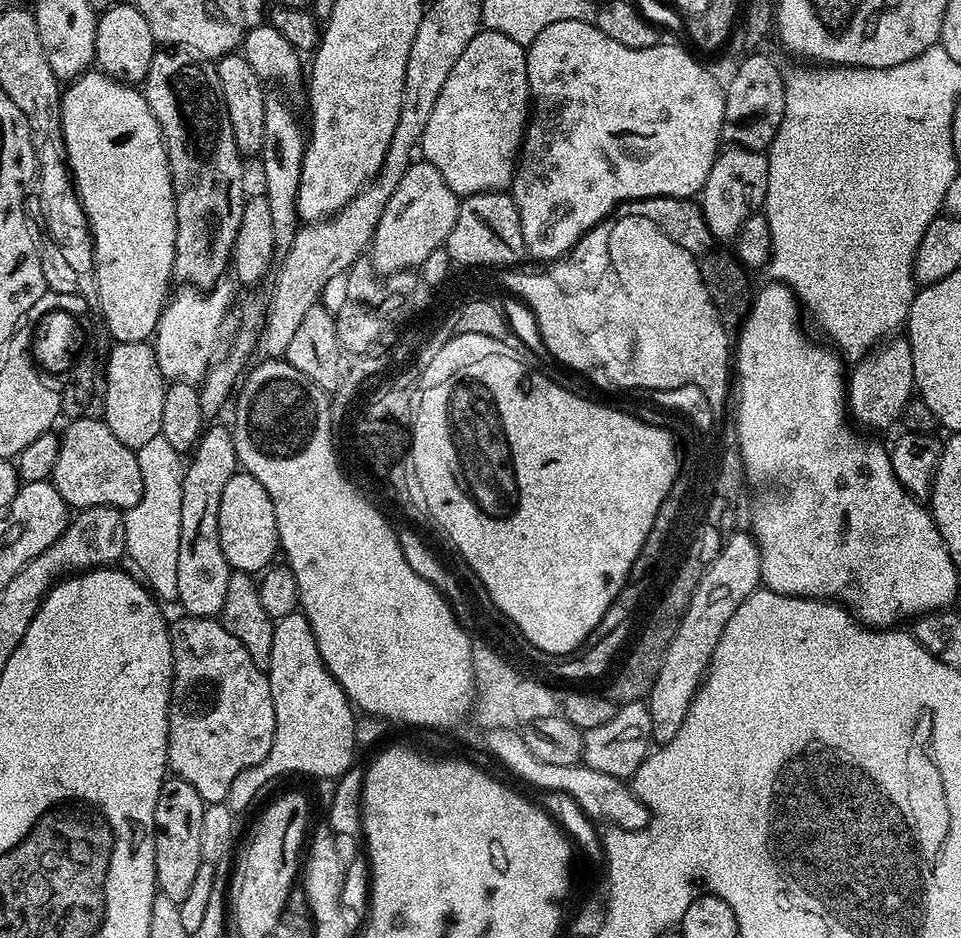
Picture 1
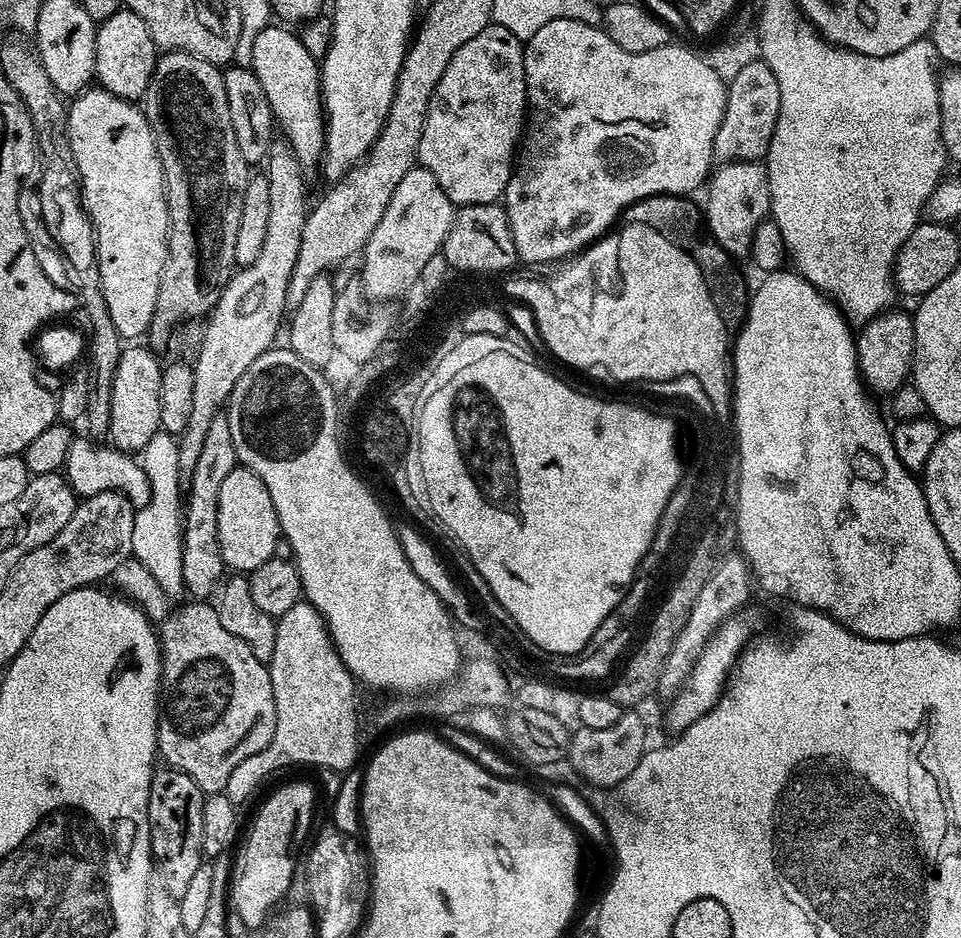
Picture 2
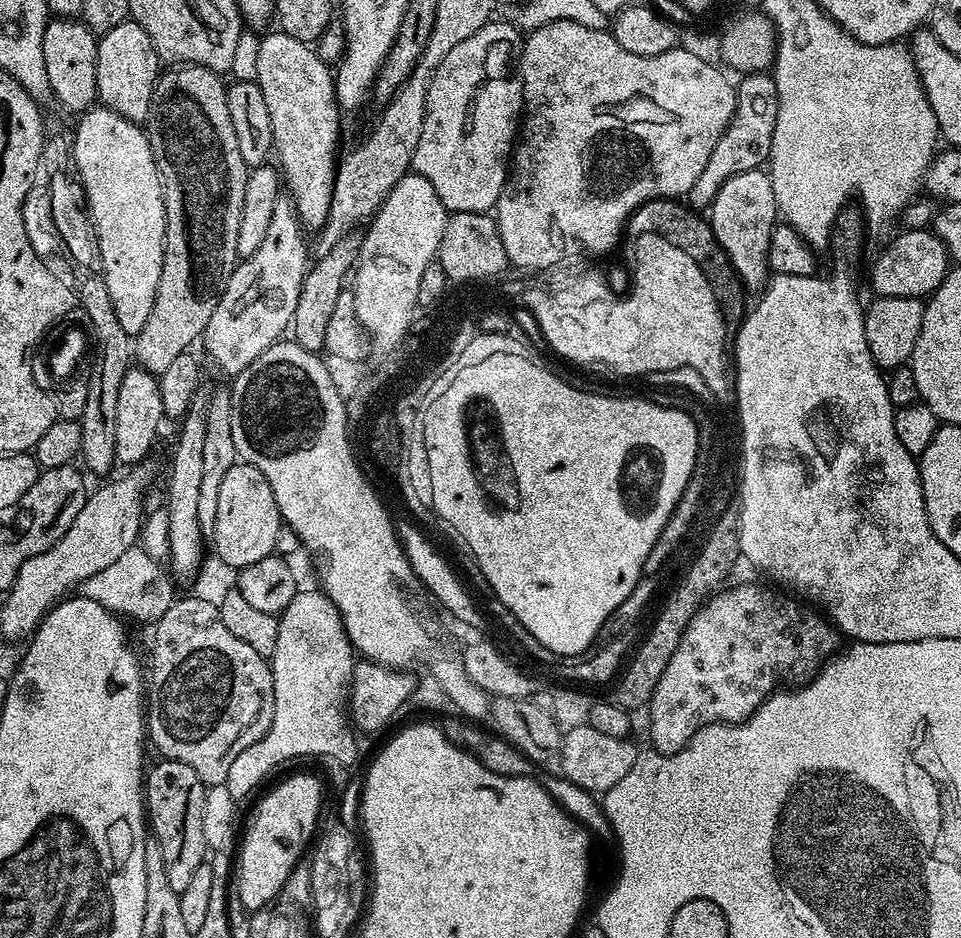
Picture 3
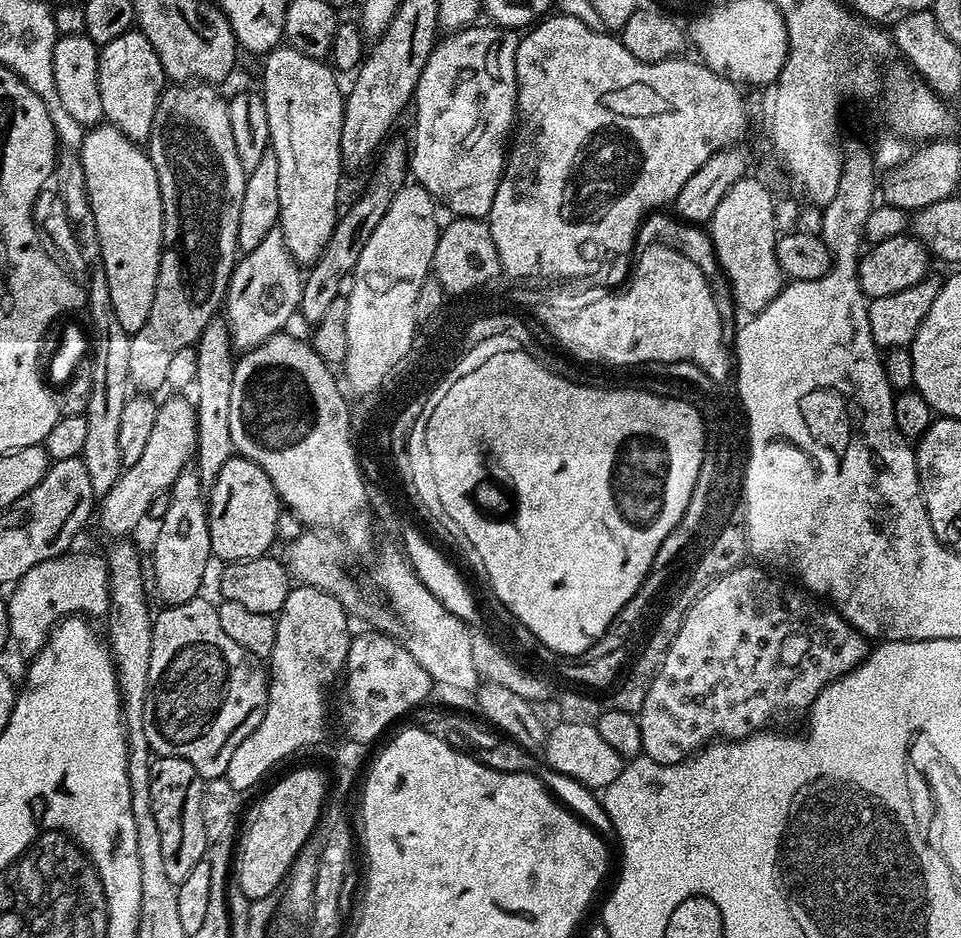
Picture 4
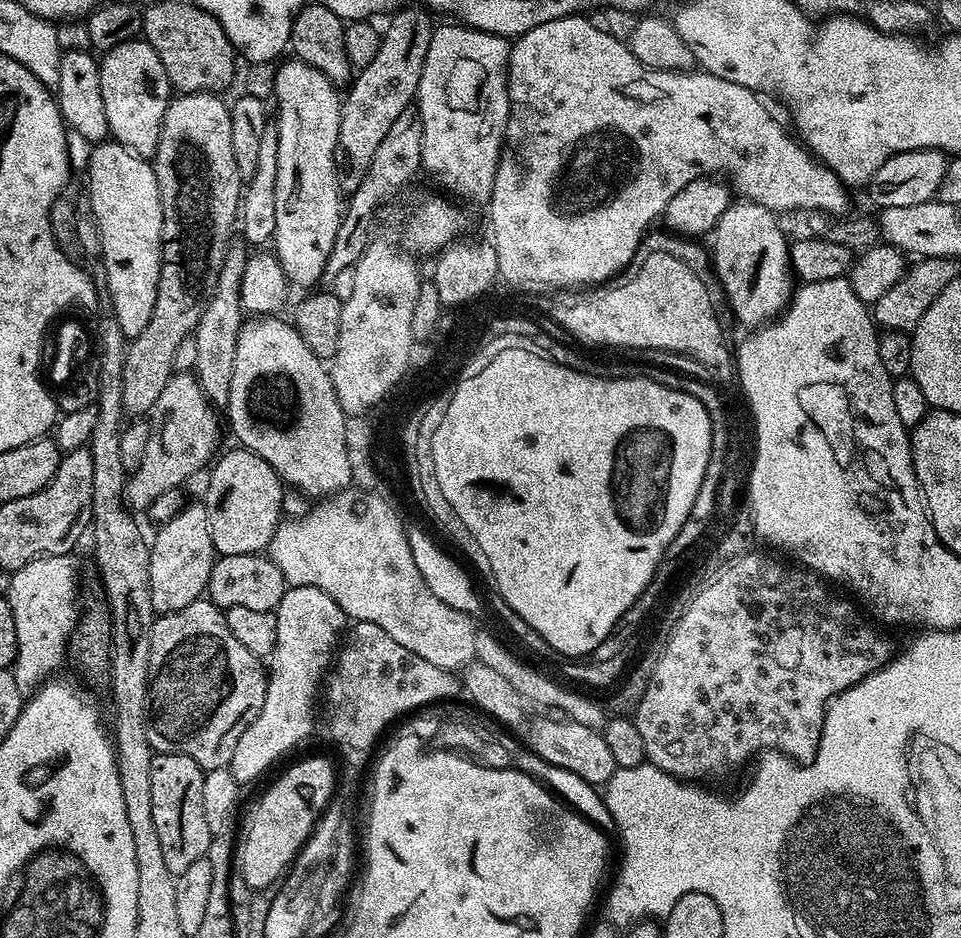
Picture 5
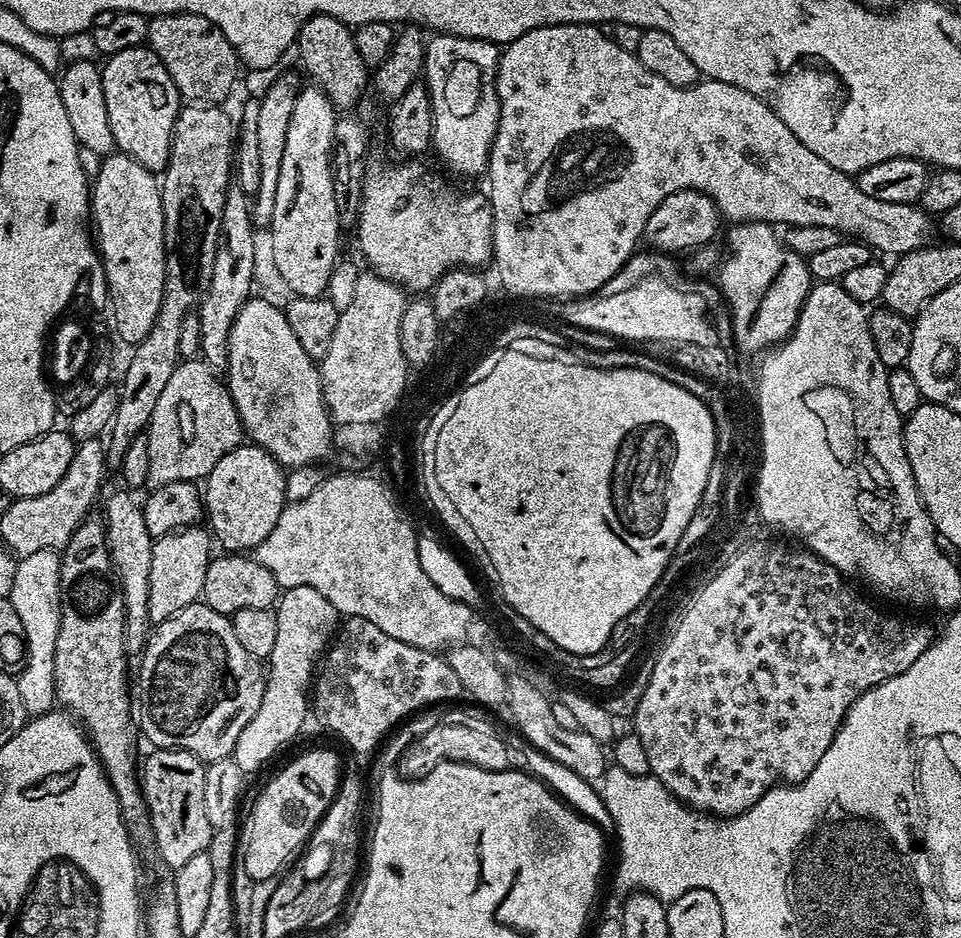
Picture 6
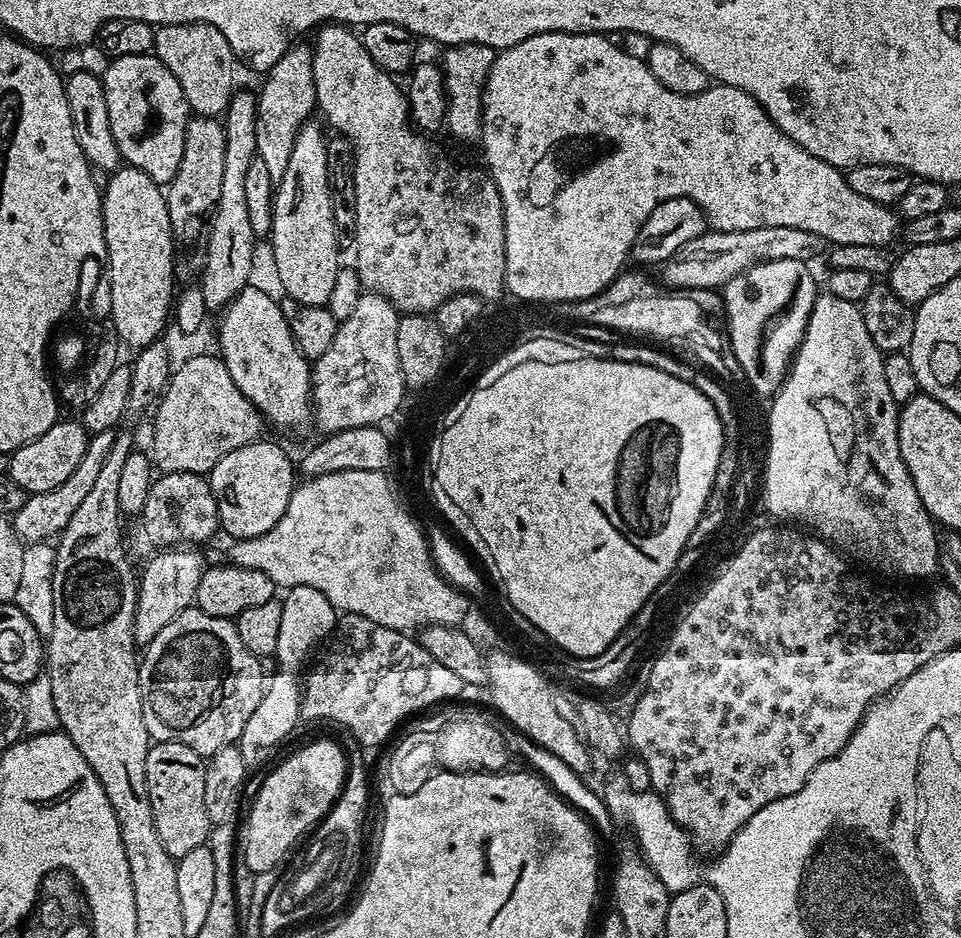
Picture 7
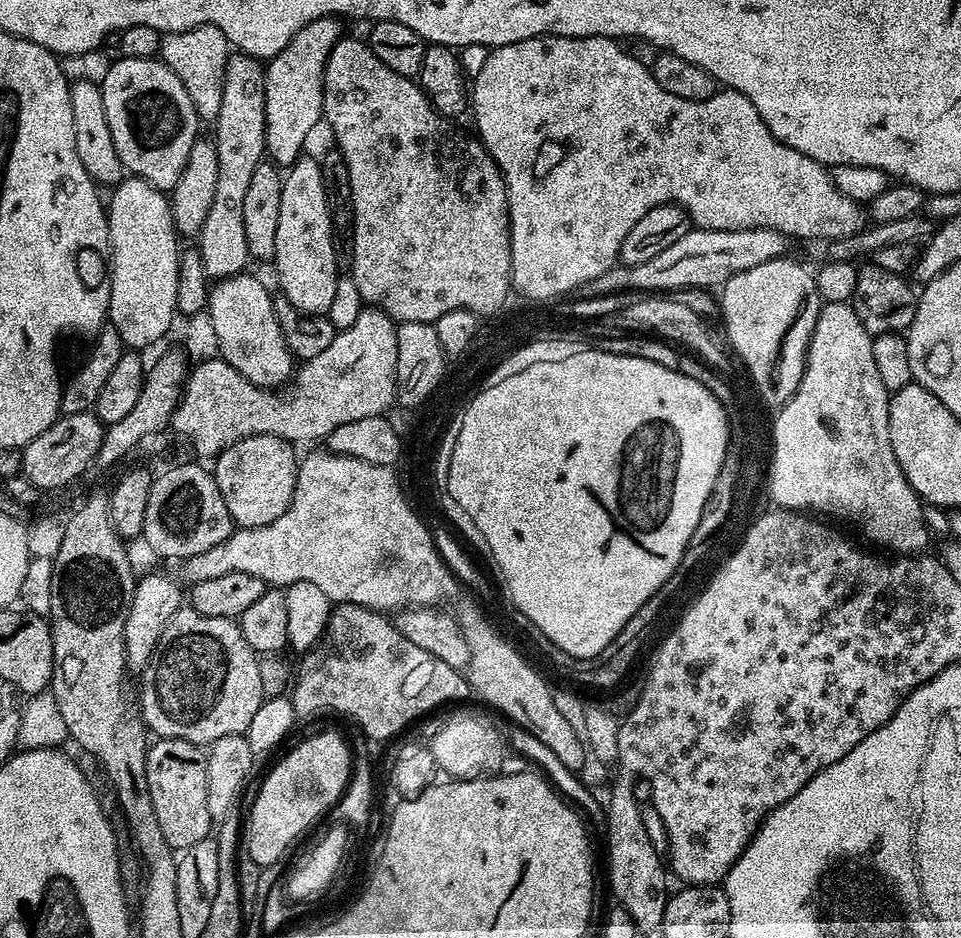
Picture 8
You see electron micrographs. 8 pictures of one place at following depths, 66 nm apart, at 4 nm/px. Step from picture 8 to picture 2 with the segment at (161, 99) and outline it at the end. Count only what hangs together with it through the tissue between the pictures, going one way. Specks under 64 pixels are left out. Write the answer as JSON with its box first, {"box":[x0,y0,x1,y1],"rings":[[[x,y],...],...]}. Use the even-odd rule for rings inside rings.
{"box":[95,10,158,101],"rings":[[[122,10],[118,14],[110,14],[110,18],[99,21],[96,30],[95,79],[105,92],[123,100],[139,101],[146,86],[150,86],[157,59],[158,49],[154,38],[150,38],[150,30],[146,30],[146,22],[142,22],[138,14]]]}

